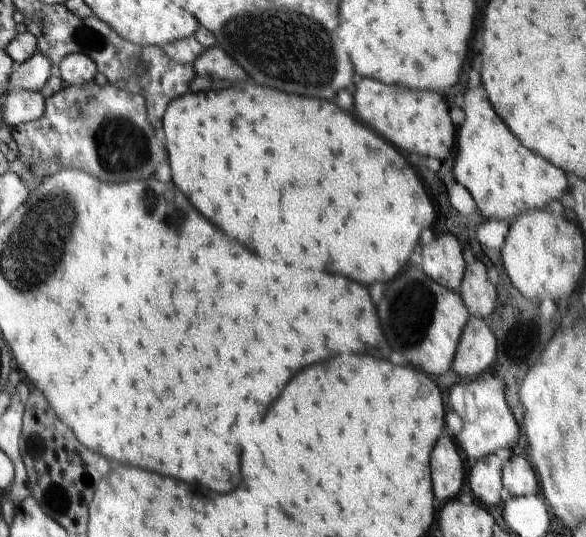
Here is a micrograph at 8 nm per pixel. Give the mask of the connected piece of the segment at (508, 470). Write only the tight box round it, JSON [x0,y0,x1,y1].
[502,456,538,497]

